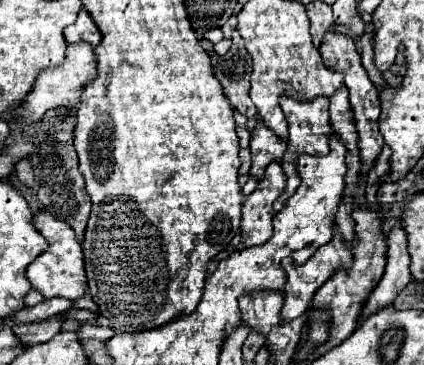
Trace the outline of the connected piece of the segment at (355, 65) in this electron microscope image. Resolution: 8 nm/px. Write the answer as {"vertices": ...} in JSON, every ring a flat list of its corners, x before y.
{"vertices":[[333,27,331,31,325,33,325,39,323,39,321,47,319,47,319,53,321,53,321,57,323,57,323,61,325,61,327,67,337,69,339,73,343,73,345,85,347,85,347,89,349,89,349,101,351,101,351,107,353,107,353,113,355,113,357,133,359,133,359,149,361,149,361,163,363,163,361,173,367,173,369,167,373,165,375,157,379,155,381,147,383,147,383,137,381,137,379,127,377,127,379,113,381,113,379,91,377,91,377,87,373,85,373,81,369,79,367,69,365,69,363,63,361,63,361,55,357,53,357,45,355,45,355,39,353,39,353,37,347,37,347,35,339,33,339,31]]}

